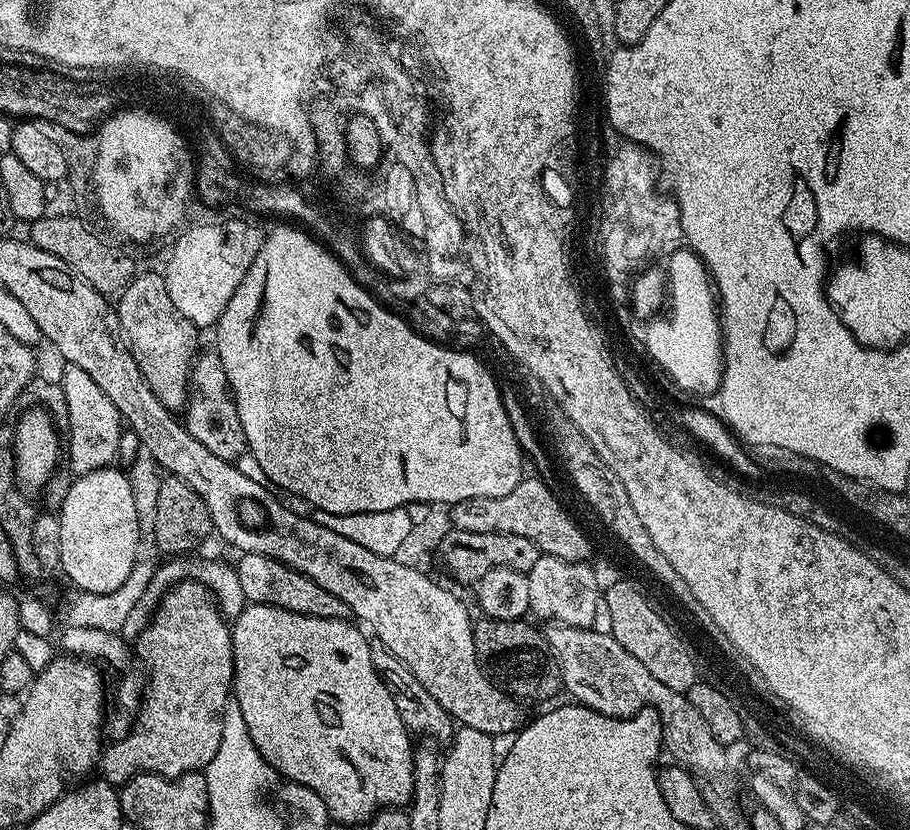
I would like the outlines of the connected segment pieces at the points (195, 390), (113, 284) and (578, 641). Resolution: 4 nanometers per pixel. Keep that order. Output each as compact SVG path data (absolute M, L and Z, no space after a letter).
M215 350L203 352L201 351L192 361L192 372L188 375L188 403L182 412L182 423L191 436L198 438L198 442L202 442L206 450L210 450L210 454L229 462L236 462L239 461L239 456L245 455L246 452L242 422L238 418L238 410L232 400L232 391L228 389L226 370L222 370L222 362L218 354Z
M43 216L41 220L31 221L32 236L30 242L35 248L41 248L47 256L61 265L67 266L81 280L85 280L95 292L103 296L111 297L119 294L137 275L138 267L131 255L122 250L118 252L109 251L103 244L97 243L96 239L84 232L84 228L76 221L53 220L50 216Z
M554 623L548 634L554 644L554 650L558 652L556 656L562 662L562 670L564 670L564 678L568 686L580 698L582 698L582 686L584 686L584 698L592 706L600 708L602 714L608 717L633 716L642 707L640 697L644 692L641 688L652 690L656 679L646 670L646 666L630 654L611 633L605 631L602 633L597 630Z

